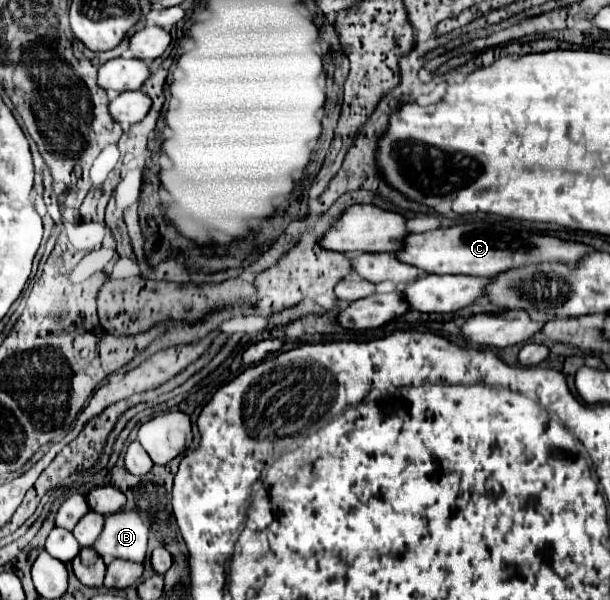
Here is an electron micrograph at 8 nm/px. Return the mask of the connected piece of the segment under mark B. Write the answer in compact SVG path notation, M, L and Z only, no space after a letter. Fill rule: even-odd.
M125 506L123 510L105 516L105 528L93 548L105 560L125 558L143 562L147 550L147 534L149 530L141 516Z

